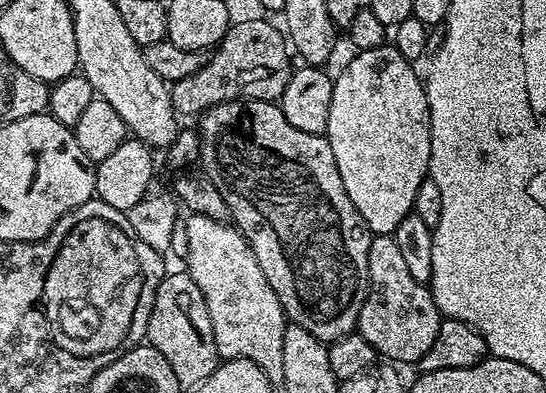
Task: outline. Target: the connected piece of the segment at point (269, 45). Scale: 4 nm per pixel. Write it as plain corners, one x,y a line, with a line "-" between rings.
267,19
232,22
218,47
210,52
206,65
197,69
197,73
170,84
171,104
175,106
176,116
198,117
211,107
234,99
282,100
285,85
291,80
293,55
284,32
276,27

